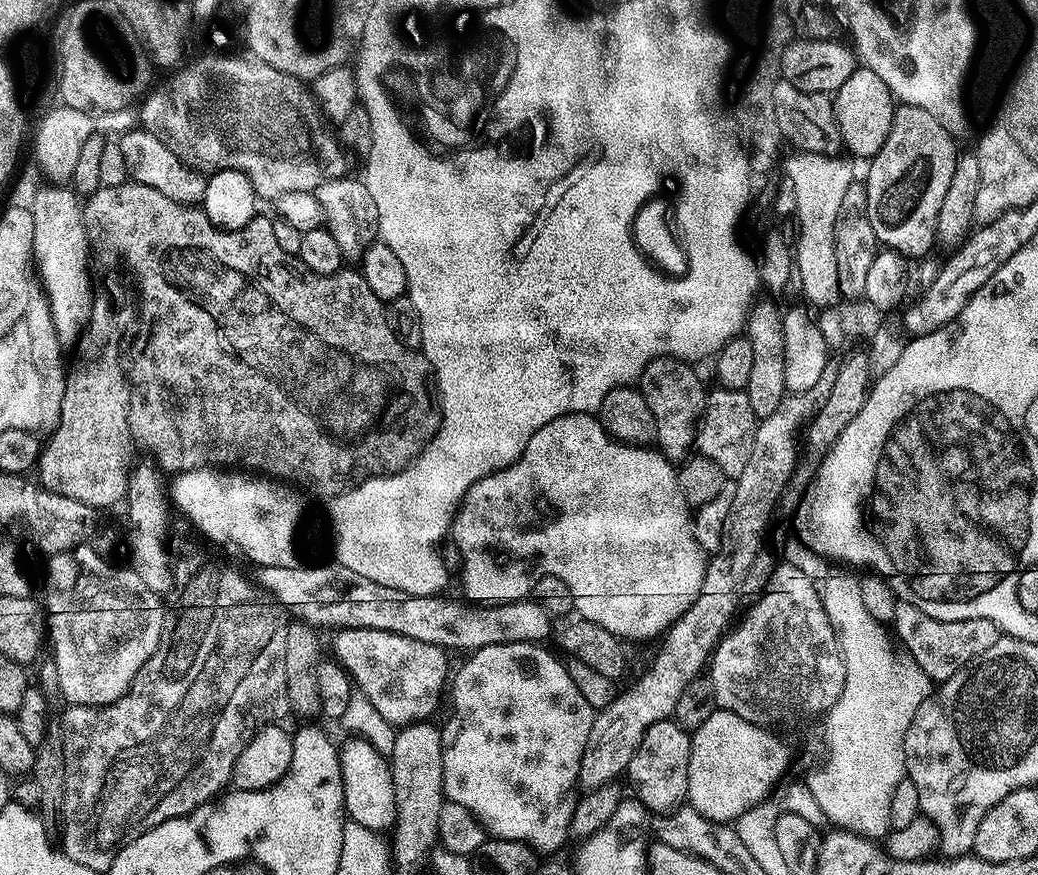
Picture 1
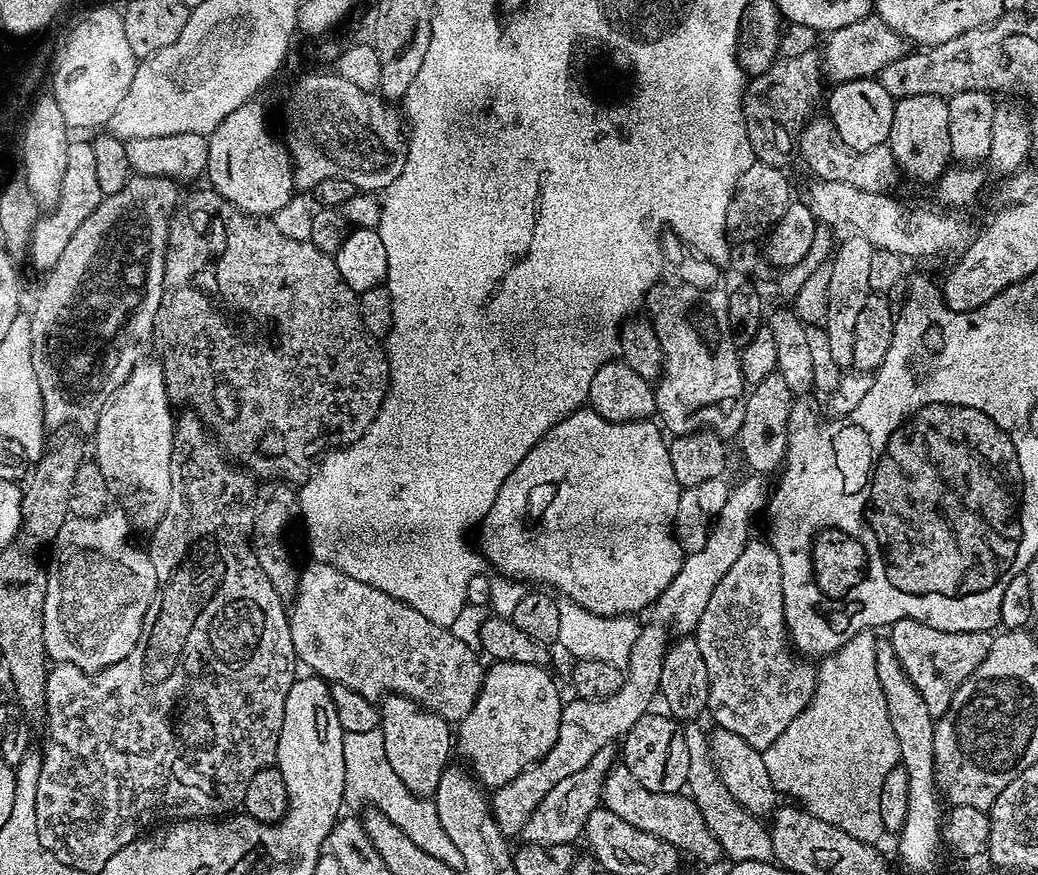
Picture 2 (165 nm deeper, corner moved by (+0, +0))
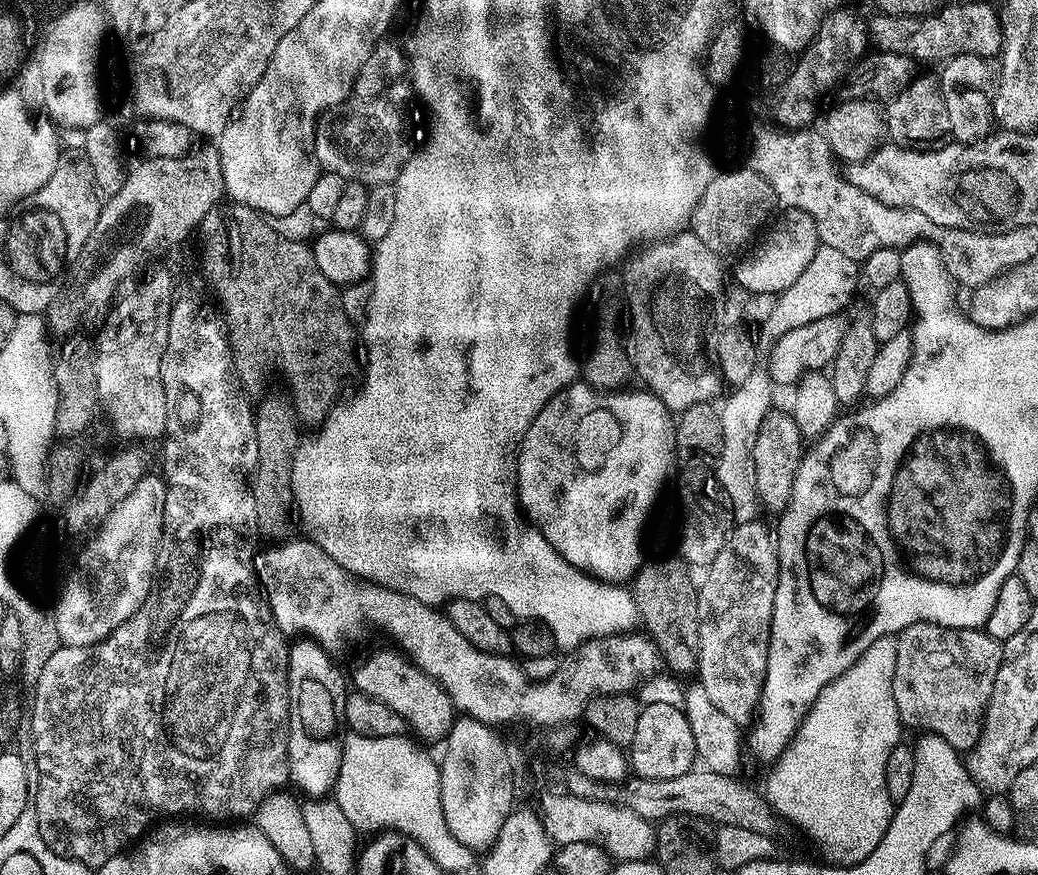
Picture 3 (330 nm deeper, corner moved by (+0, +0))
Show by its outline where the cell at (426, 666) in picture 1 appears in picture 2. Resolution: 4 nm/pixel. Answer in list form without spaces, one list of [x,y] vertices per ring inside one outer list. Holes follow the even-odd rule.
[[[311,563],[300,568],[296,599],[291,601],[287,619],[297,661],[308,667],[305,669],[332,684],[350,686],[350,690],[358,690],[358,694],[373,702],[389,694],[406,696],[449,722],[459,722],[470,714],[486,671],[476,657],[475,647],[472,649],[462,637],[455,636],[451,627],[430,622],[426,614],[418,614],[406,602],[358,582],[358,578],[350,578],[350,574],[334,566]]]

